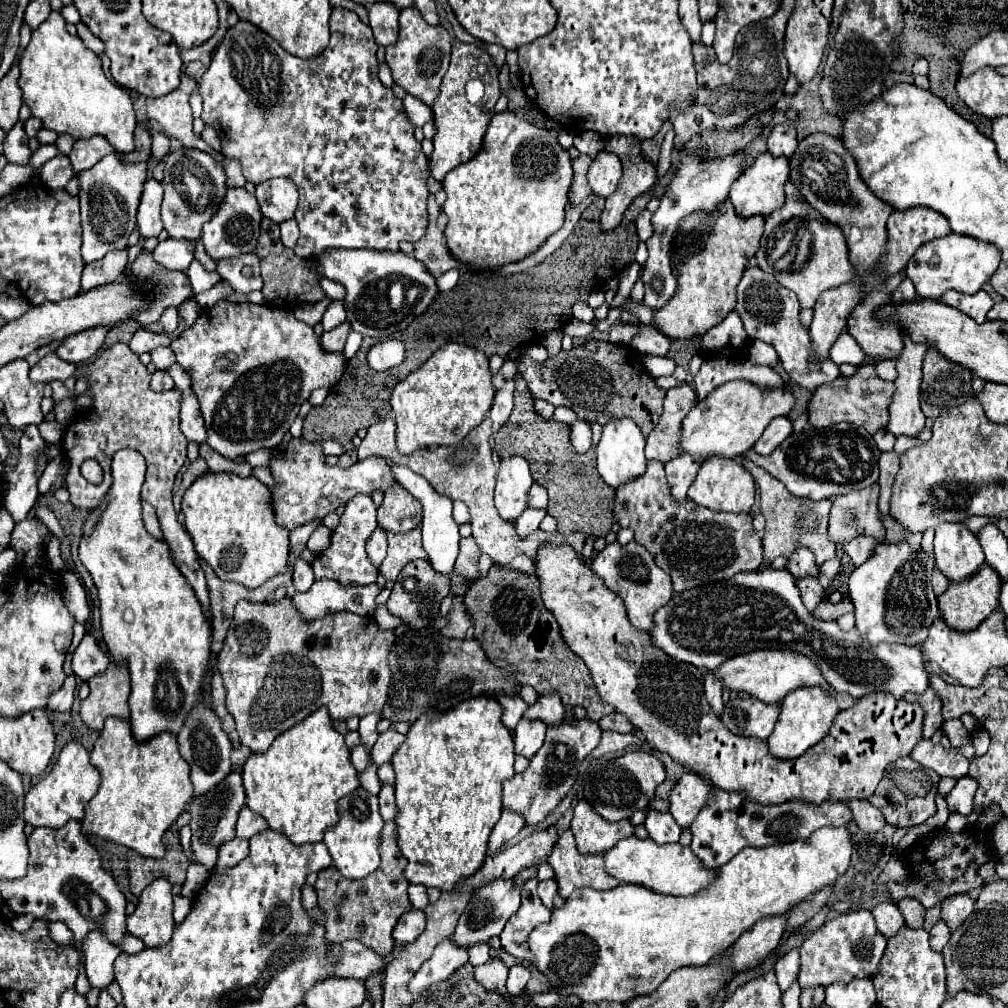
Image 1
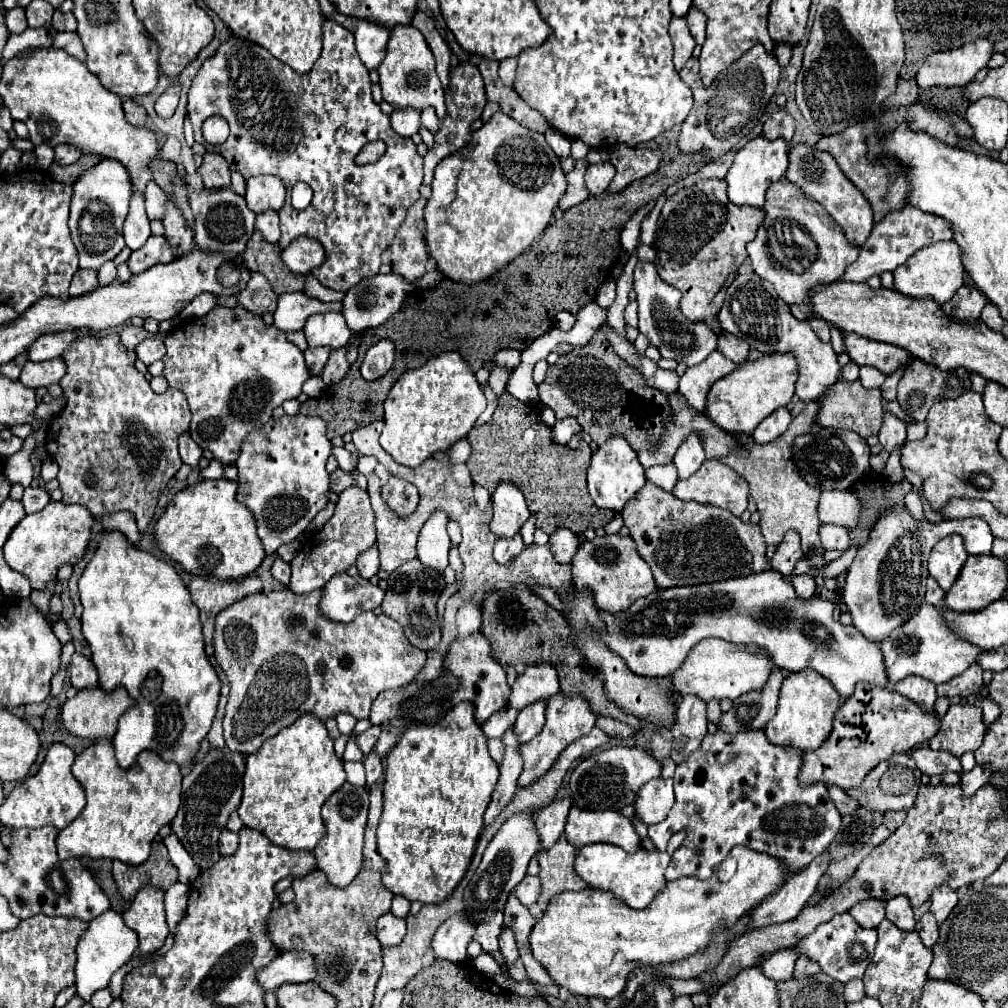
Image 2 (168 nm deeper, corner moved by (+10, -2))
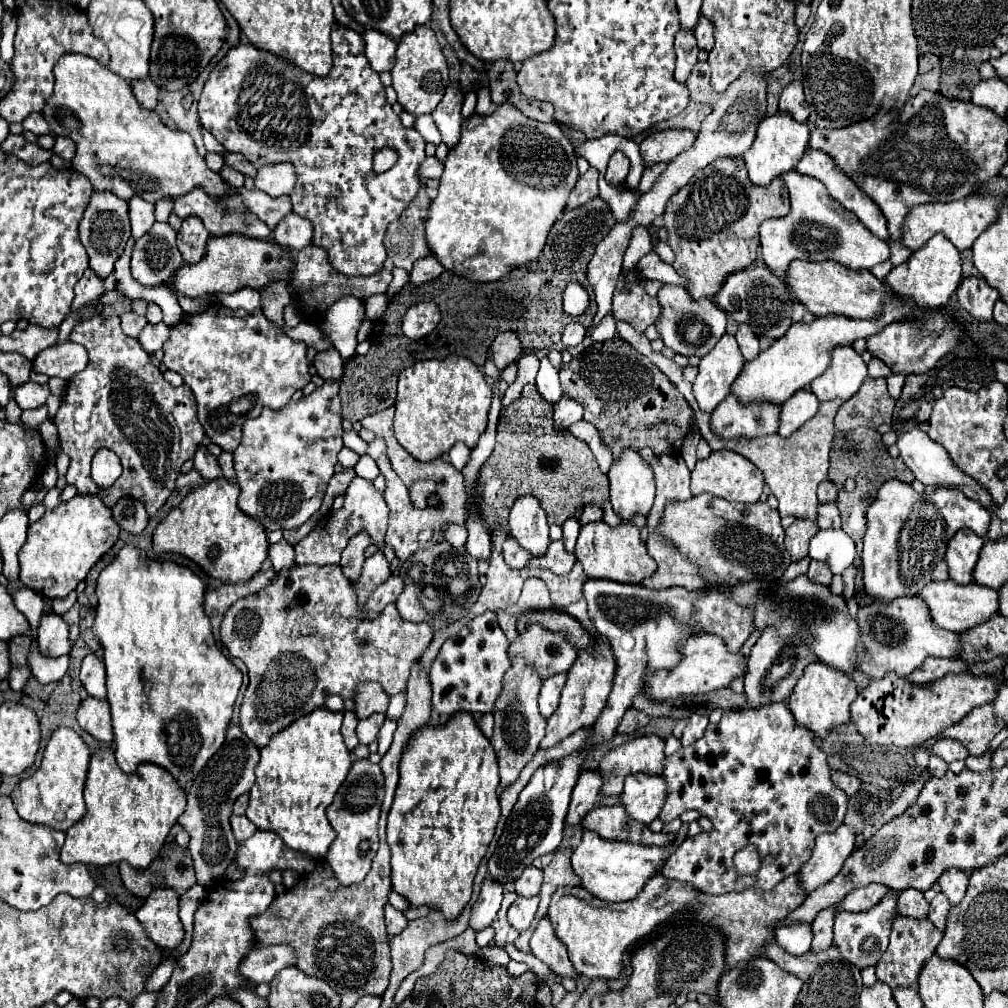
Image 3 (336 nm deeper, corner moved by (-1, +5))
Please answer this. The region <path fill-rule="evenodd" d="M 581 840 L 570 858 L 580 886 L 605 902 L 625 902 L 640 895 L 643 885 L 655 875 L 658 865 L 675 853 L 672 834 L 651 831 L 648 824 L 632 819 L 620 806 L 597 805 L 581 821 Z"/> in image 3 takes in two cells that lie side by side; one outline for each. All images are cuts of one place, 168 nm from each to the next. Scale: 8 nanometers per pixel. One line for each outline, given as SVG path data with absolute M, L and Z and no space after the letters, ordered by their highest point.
M597 805L581 821L583 829L596 832L605 840L625 841L644 846L665 847L672 843L672 834L651 831L648 824L632 819L620 806Z
M583 829L581 833L581 840L575 849L572 849L572 856L570 858L572 871L574 875L580 878L580 886L587 892L596 896L598 899L605 902L625 902L640 895L643 885L647 880L650 880L655 875L658 865L667 861L672 854L675 853L677 844L671 843L668 846L644 846L644 844L632 844L631 842L605 840L596 832Z

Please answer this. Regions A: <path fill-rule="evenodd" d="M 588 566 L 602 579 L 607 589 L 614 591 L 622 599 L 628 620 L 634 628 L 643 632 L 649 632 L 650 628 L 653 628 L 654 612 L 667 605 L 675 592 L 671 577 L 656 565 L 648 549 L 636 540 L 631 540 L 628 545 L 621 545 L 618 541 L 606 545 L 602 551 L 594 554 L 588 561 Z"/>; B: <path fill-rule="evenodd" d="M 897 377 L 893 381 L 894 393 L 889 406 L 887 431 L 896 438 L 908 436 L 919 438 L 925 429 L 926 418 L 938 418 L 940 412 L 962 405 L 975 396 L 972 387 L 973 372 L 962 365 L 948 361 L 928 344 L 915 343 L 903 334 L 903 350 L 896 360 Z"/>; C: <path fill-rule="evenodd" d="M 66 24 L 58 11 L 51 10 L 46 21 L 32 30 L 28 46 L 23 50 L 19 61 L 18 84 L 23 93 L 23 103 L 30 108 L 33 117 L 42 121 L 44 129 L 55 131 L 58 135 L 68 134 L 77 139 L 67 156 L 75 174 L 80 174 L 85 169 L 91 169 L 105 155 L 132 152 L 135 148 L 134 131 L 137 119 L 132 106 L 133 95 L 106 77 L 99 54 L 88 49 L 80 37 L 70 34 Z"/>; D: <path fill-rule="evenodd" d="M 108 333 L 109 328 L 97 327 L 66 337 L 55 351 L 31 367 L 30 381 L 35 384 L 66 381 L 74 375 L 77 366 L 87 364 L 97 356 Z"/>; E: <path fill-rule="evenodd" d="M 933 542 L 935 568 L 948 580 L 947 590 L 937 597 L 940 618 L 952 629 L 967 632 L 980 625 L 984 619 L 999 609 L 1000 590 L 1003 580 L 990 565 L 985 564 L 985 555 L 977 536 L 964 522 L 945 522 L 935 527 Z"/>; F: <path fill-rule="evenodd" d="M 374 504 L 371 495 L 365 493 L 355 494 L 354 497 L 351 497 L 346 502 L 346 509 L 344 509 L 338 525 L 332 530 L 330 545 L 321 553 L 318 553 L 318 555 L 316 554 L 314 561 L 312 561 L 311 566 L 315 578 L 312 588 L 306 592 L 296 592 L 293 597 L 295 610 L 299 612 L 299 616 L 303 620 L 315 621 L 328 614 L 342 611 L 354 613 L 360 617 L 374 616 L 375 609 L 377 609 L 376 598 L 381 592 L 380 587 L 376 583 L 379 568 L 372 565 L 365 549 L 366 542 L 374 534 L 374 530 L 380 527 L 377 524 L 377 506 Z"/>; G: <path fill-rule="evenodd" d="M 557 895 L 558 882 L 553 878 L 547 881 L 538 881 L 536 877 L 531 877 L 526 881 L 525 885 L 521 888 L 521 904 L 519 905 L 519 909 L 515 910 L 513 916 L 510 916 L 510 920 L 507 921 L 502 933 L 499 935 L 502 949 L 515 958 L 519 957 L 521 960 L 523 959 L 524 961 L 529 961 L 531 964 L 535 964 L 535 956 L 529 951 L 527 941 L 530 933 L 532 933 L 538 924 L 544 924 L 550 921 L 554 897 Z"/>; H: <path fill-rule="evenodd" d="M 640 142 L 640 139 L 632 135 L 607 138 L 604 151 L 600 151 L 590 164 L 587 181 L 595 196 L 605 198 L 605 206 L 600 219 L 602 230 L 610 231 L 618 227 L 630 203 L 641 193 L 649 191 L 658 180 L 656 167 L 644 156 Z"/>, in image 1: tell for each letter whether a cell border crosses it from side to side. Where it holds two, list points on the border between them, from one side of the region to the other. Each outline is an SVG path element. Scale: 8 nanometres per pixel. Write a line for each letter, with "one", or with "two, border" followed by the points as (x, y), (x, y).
A: one
B: two, border (930, 347), (923, 357), (919, 384), (919, 405), (921, 411), (927, 417)
C: two, border (77, 140), (99, 134), (117, 153)
D: two, border (53, 352), (65, 360), (76, 366)
E: two, border (984, 564), (961, 581), (948, 582)
F: two, border (315, 580), (326, 578), (335, 579), (341, 583), (357, 584), (375, 582)
G: two, border (539, 881), (536, 885), (537, 896), (551, 910)
H: two, border (604, 150), (607, 149), (618, 157), (622, 169), (616, 188), (604, 197)

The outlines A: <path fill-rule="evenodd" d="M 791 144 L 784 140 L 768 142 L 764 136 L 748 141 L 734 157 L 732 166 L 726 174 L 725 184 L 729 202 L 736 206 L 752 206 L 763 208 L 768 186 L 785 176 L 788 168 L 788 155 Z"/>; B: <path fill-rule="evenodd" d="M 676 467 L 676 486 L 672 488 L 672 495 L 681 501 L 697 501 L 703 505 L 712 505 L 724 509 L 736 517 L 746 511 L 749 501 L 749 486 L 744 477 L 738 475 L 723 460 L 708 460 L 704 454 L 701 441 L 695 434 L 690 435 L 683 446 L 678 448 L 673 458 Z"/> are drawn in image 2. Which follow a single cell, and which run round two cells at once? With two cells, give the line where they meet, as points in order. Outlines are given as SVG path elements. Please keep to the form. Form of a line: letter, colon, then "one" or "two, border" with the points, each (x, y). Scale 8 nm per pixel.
A: one
B: two, border (705, 458), (692, 474), (678, 480)

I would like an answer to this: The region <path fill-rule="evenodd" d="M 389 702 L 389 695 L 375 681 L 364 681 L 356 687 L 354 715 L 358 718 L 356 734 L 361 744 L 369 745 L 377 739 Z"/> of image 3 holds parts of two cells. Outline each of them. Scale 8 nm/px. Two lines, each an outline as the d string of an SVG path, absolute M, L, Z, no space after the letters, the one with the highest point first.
M364 681L356 687L353 697L354 715L358 720L374 713L386 714L390 697L375 681Z
M374 713L367 718L358 720L356 734L361 744L369 745L370 742L377 739L379 729L383 726L386 714Z

